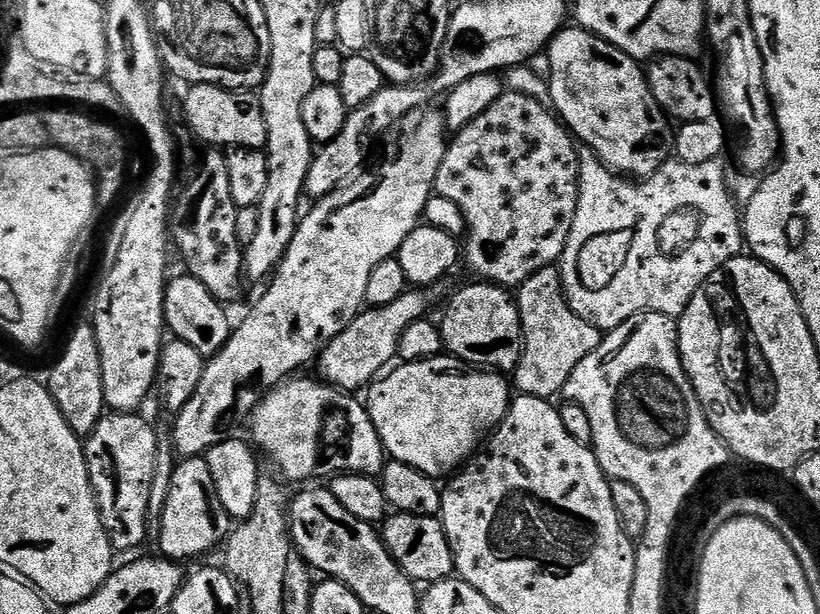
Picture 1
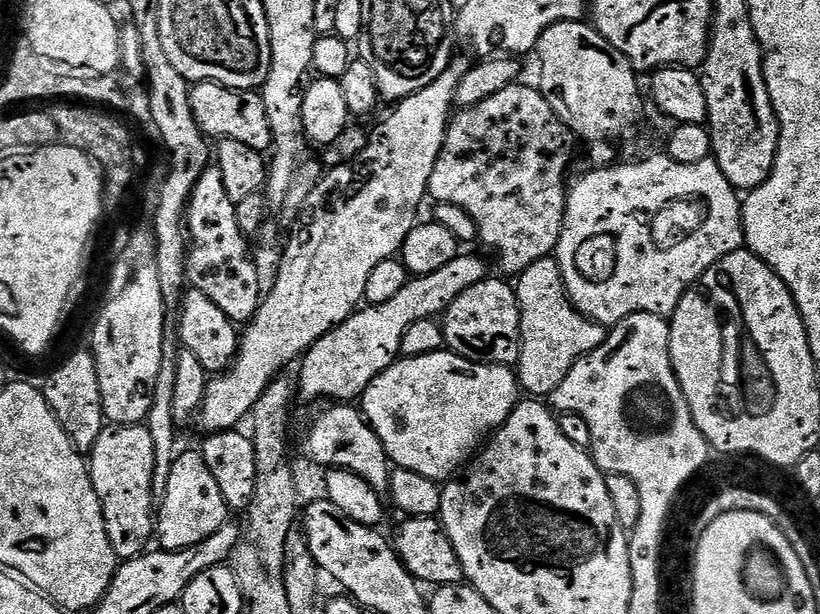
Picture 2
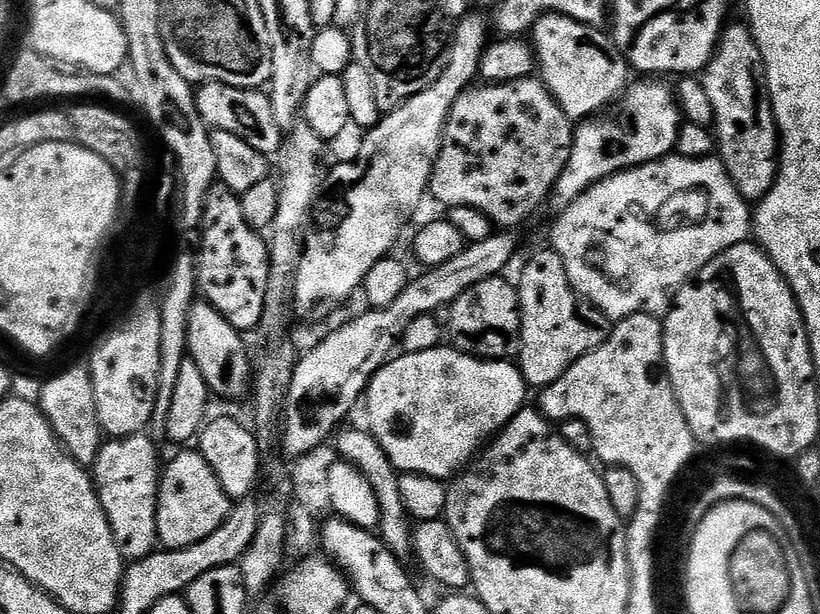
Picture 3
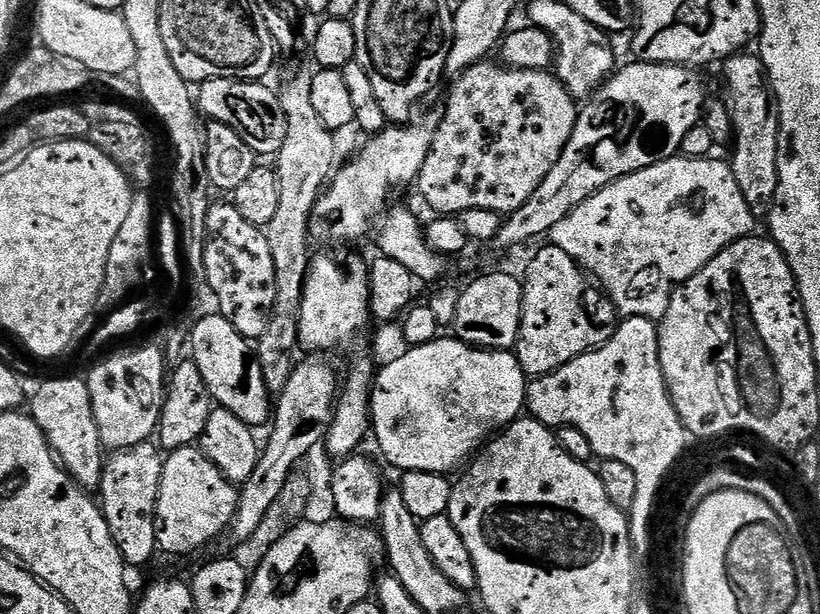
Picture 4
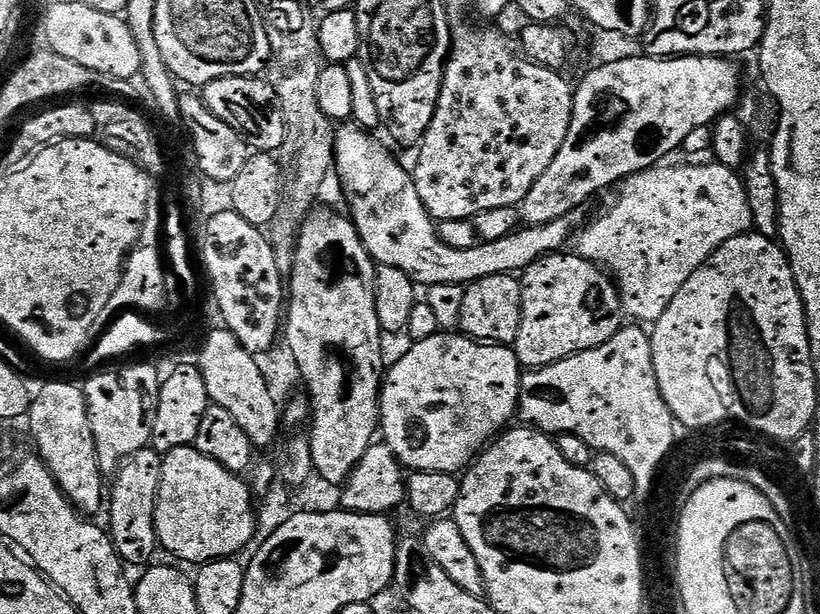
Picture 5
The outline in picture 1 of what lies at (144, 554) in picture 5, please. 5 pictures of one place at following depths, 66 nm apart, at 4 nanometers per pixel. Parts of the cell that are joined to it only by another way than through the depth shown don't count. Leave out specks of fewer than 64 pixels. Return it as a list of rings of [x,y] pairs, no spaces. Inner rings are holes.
[[[112,412],[105,414],[83,441],[88,477],[100,508],[102,526],[117,553],[138,547],[150,531],[148,507],[150,482],[154,482],[157,435],[157,429],[152,429],[140,414]]]

